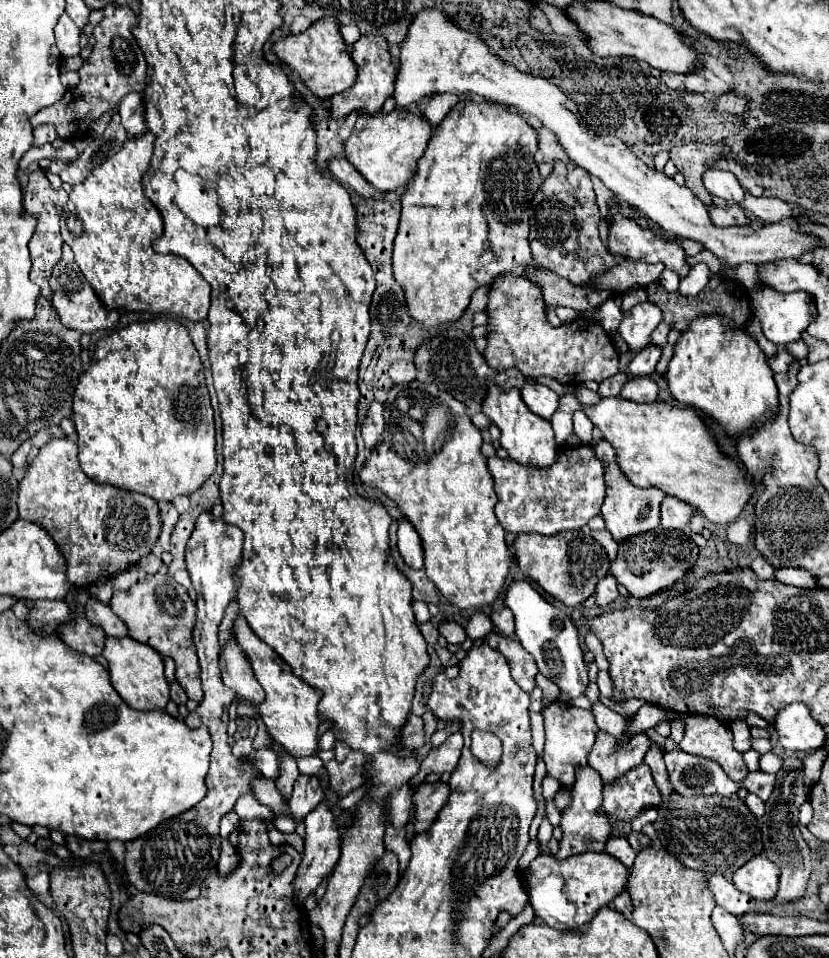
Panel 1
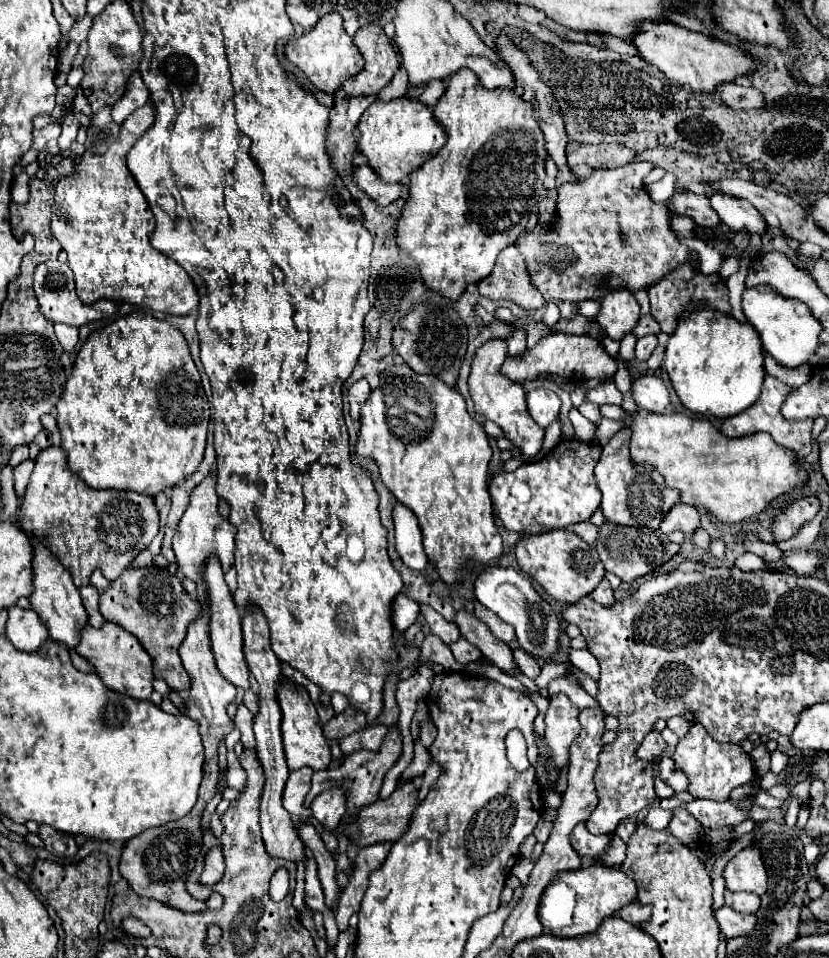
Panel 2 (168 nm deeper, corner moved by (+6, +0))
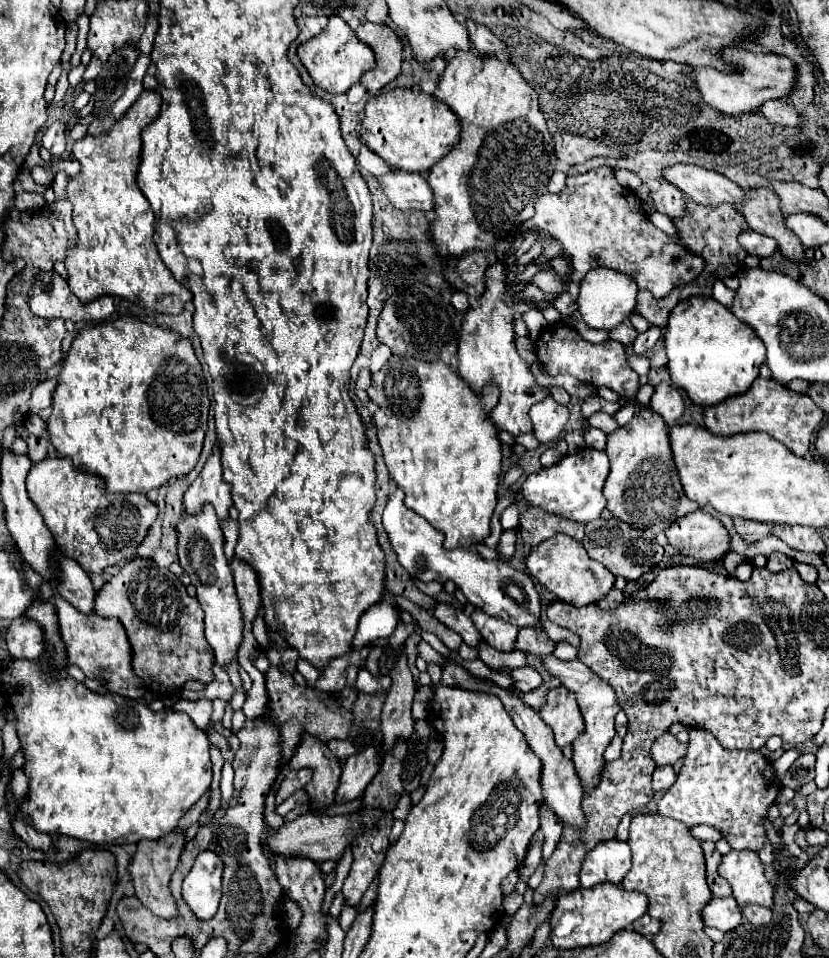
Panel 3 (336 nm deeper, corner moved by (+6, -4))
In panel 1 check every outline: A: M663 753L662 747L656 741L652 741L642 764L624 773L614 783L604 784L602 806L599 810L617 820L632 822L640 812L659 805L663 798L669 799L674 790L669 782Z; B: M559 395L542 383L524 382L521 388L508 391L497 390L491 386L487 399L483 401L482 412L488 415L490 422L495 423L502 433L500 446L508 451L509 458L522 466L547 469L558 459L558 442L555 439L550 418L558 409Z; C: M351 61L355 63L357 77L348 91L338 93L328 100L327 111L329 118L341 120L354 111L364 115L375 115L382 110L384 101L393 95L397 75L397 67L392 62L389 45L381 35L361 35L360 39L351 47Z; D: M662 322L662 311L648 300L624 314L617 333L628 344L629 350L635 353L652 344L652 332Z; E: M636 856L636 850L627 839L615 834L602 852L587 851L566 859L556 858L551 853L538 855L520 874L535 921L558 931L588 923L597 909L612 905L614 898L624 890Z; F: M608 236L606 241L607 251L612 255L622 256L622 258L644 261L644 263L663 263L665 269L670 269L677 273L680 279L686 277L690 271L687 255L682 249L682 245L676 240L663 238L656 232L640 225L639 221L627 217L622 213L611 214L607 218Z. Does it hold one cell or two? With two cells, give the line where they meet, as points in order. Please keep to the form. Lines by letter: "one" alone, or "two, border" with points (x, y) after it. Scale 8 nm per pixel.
A: two, border (643, 761), (651, 772), (651, 776), (662, 798)
B: two, border (519, 388), (521, 399), (527, 408), (549, 420)
C: one
D: one
E: two, border (604, 851), (617, 858), (629, 870)
F: one

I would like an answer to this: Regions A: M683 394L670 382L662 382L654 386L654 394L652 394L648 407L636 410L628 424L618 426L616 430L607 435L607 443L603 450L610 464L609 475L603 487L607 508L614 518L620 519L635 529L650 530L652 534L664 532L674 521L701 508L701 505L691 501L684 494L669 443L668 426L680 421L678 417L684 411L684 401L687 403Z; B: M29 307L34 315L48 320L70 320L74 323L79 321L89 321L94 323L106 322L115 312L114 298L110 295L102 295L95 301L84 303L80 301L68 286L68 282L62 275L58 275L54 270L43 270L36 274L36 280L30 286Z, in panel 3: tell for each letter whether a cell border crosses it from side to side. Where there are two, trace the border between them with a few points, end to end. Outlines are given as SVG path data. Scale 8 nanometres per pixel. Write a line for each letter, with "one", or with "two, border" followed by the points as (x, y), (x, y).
A: two, border (646, 407), (657, 413), (667, 426)
B: one

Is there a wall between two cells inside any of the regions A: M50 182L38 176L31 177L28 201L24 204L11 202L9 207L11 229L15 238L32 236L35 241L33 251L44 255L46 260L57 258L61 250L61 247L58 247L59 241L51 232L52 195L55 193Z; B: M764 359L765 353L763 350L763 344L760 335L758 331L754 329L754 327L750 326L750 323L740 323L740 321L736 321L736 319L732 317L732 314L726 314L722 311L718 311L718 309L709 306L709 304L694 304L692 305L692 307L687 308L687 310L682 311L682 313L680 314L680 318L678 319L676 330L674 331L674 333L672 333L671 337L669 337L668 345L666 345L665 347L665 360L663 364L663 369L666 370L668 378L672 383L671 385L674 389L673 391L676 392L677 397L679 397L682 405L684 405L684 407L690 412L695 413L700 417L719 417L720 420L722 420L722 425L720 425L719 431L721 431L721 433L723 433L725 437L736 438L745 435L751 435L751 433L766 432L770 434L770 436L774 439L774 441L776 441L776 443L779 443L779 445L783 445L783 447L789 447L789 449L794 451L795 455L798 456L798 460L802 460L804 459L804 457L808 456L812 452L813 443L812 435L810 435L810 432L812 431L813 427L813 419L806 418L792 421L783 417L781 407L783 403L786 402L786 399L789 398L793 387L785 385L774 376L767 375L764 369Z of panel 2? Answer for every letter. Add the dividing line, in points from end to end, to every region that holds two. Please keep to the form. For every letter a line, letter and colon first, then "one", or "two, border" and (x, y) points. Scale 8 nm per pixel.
A: one
B: two, border (766, 374), (754, 402), (736, 414), (720, 419)

